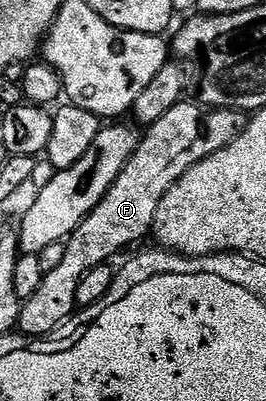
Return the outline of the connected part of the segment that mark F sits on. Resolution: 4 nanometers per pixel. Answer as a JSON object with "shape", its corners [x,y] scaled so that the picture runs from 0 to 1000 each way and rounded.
{"shape":[[[688,249],[673,259],[658,259],[658,269],[643,269],[643,279],[628,279],[628,289],[583,299],[583,309],[541,327],[530,354],[508,369],[492,399],[477,399],[462,429],[447,429],[447,449],[432,449],[432,459],[417,459],[402,489],[387,489],[387,499],[372,499],[372,509],[327,536],[312,559],[297,559],[297,569],[282,569],[274,586],[241,606],[244,626],[233,628],[229,646],[218,648],[214,663],[188,661],[173,671],[162,708],[147,708],[132,738],[90,746],[71,805],[75,830],[117,843],[177,843],[226,813],[241,813],[293,771],[282,728],[297,728],[297,698],[312,698],[312,688],[327,688],[327,678],[421,656],[429,651],[421,643],[466,613],[500,613],[511,603],[538,601],[545,591],[556,596],[575,571],[583,529],[598,529],[598,499],[613,499],[613,489],[628,489],[639,469],[714,419],[748,409],[748,399],[778,399],[778,389],[823,379],[842,364],[880,354],[921,324],[929,294],[910,277],[789,269],[744,259],[737,252],[726,252],[729,257],[711,252]]]}

